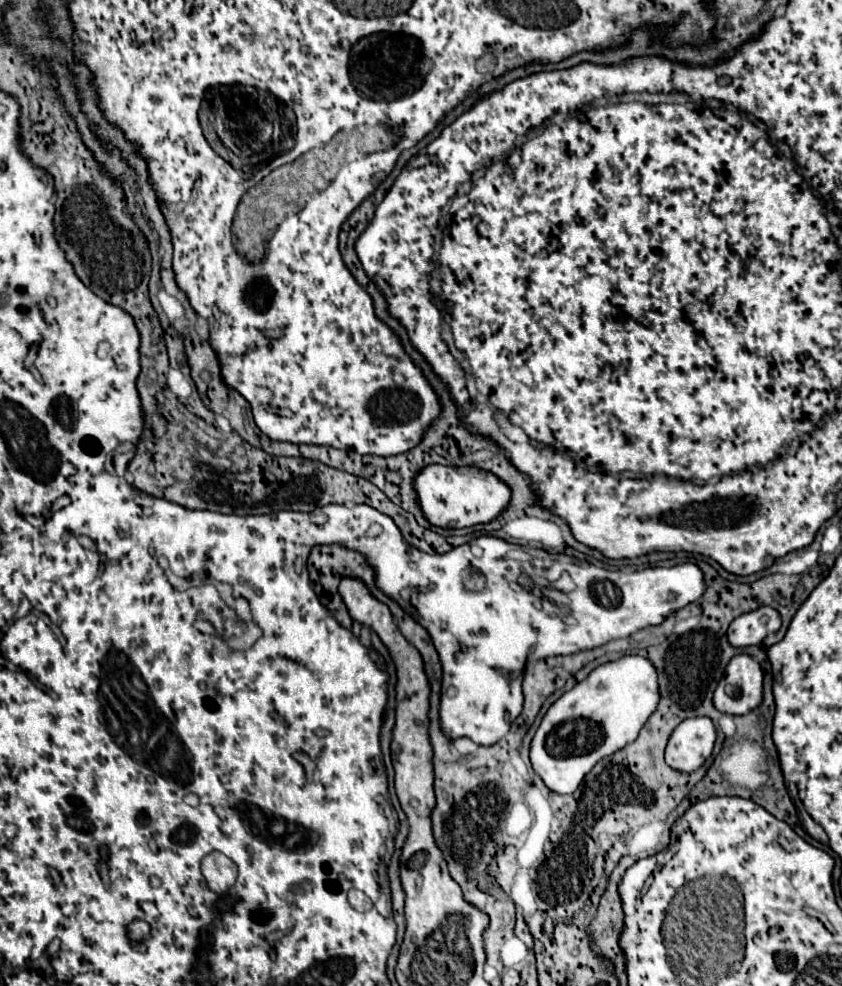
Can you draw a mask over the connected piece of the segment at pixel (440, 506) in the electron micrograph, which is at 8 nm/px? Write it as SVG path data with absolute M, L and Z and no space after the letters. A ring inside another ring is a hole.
M429 465L415 477L415 489L425 517L437 527L471 527L477 523L489 523L497 519L505 507L509 507L511 487L501 483L497 475L477 467L445 467Z

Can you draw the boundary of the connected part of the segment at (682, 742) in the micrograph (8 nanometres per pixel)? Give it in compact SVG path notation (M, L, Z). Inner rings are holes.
M709 717L685 719L671 735L665 751L665 761L675 771L693 773L713 753L717 729Z

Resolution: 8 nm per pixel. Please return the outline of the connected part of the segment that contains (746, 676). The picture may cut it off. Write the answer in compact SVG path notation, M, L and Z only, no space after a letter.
M735 655L717 685L715 707L721 713L745 715L763 703L763 669L751 655Z

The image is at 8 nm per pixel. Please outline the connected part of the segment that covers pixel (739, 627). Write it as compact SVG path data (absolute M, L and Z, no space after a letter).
M759 607L757 611L749 611L745 615L739 615L729 631L729 643L733 647L751 647L759 645L767 635L779 631L781 627L781 615L773 607Z

